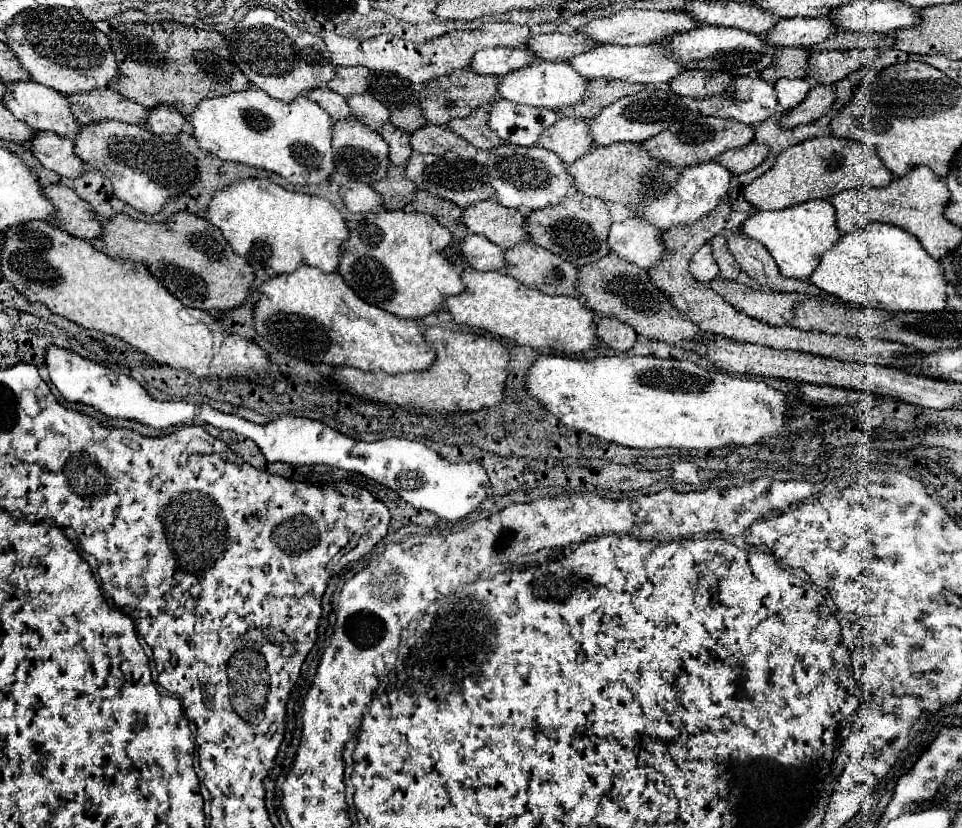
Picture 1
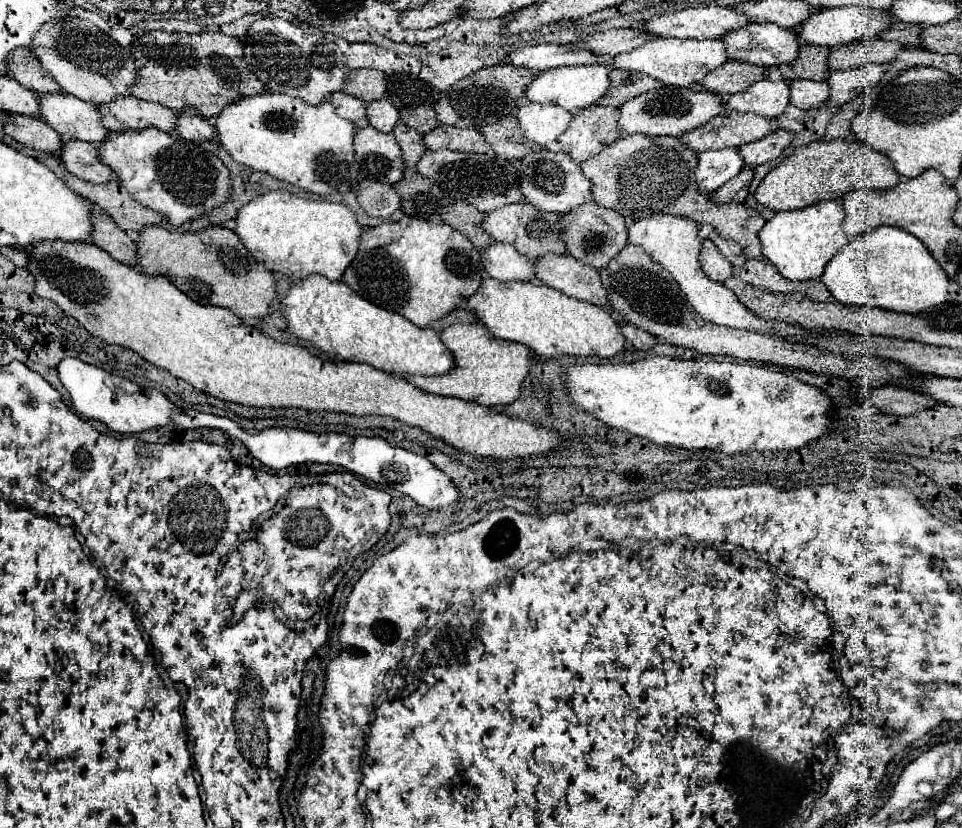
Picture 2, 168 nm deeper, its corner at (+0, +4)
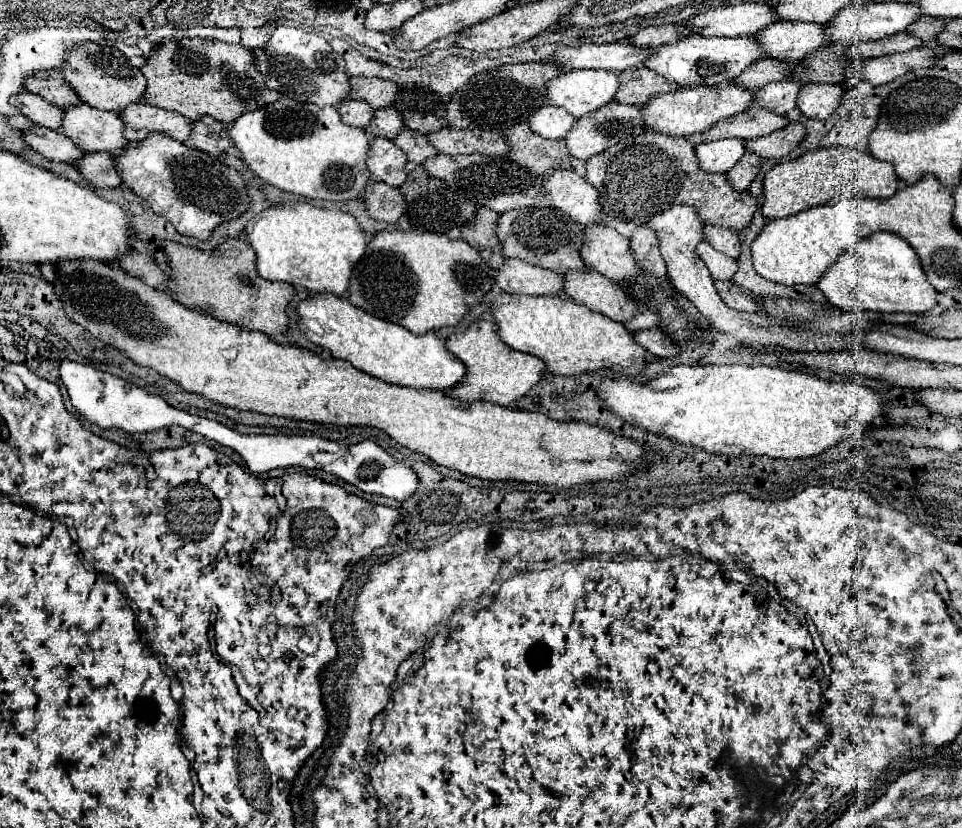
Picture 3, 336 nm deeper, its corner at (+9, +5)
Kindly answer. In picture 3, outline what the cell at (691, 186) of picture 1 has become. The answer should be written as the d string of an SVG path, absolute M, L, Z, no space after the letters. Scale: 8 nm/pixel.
M737 137L707 141L697 145L695 151L703 171L727 173L745 155L745 141Z

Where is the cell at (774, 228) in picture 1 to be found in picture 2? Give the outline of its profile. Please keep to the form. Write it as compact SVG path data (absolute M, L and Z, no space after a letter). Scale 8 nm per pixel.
M816 202L802 210L774 212L774 216L762 226L760 242L764 256L778 268L788 280L810 280L820 278L826 262L850 242L842 230L844 208L840 202Z

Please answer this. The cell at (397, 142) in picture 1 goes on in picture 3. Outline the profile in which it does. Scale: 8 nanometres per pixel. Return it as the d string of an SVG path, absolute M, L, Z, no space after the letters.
M401 129L395 137L395 145L407 153L407 161L415 165L423 165L429 157L437 155L437 149L429 143L429 139L417 131Z

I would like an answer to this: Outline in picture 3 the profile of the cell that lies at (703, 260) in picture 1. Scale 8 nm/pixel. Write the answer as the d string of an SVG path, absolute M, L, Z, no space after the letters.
M701 241L697 245L697 255L705 261L713 279L731 279L737 271L737 261L715 251L707 241Z

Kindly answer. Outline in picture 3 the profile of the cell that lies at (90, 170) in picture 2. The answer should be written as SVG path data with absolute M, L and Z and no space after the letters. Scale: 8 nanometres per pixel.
M85 153L77 169L93 187L115 189L123 185L123 179L115 169L115 157L111 153Z

